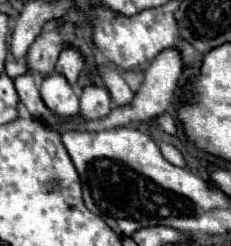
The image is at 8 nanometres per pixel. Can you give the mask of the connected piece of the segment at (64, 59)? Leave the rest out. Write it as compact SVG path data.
M71 45L65 51L61 51L59 61L55 65L55 71L65 75L69 79L69 83L73 85L77 81L79 73L81 73L83 65L85 65L85 53L83 53L83 49L79 45Z

